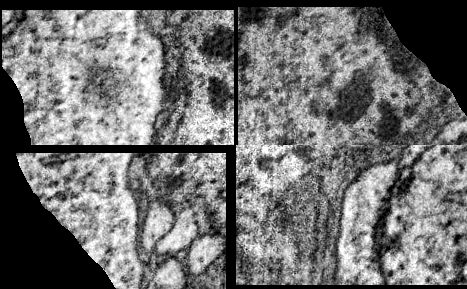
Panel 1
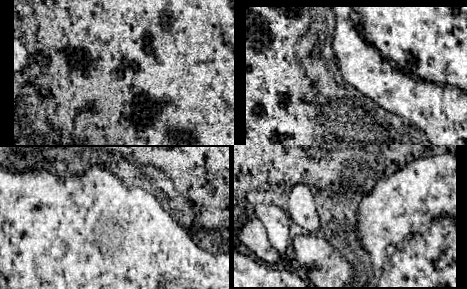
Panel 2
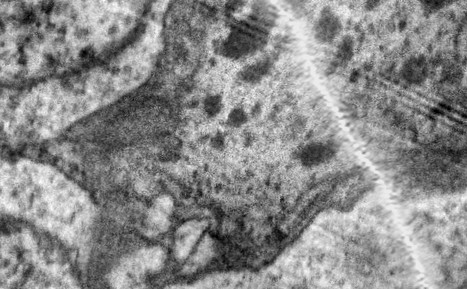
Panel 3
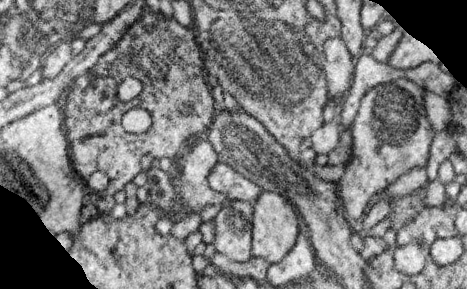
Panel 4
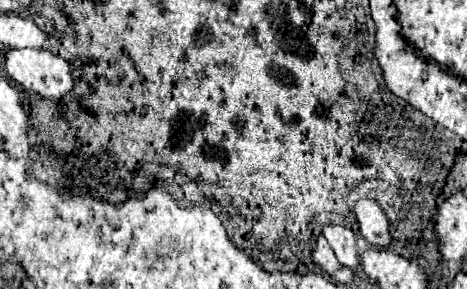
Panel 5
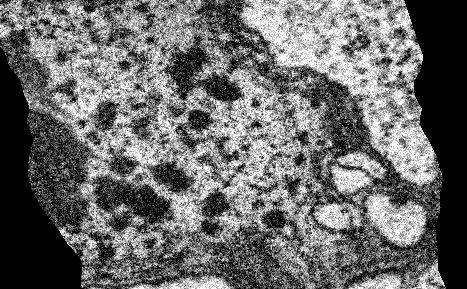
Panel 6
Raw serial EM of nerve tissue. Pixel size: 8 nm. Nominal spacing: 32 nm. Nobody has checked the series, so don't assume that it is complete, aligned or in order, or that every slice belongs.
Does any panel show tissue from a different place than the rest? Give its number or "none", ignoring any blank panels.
4

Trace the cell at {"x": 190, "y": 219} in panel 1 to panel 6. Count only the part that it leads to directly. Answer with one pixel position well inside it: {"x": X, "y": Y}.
{"x": 345, "y": 180}

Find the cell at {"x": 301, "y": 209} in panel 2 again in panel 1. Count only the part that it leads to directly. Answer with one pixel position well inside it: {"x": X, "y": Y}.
{"x": 201, "y": 253}

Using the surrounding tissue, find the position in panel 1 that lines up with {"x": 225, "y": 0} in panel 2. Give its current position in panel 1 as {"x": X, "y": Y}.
{"x": 360, "y": 65}

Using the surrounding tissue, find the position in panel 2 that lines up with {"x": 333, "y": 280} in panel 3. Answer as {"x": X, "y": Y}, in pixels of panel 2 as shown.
{"x": 135, "y": 264}

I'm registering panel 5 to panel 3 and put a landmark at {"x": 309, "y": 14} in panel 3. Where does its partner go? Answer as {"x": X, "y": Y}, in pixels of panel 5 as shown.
{"x": 220, "y": 22}

